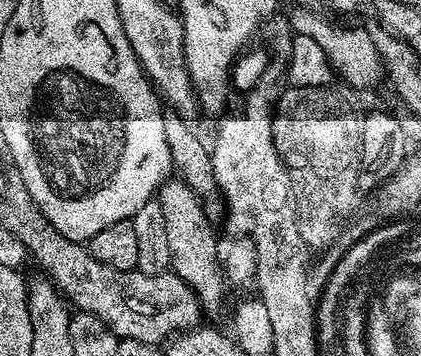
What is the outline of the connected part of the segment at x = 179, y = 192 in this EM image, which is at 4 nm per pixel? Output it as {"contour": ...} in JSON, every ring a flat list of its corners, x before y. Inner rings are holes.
{"contour":[[180,178,166,180,158,188,155,198,159,202,159,206,163,208,163,219,167,226,167,243,171,249,171,271,179,278,183,278,183,282,187,282,187,286,197,296,197,301,201,303,201,311,206,317,219,315,221,307,225,304,227,281,222,261,219,259,219,248,217,252,217,232,213,229,216,228,214,221,209,219,209,215,205,212,205,206,198,196]]}

